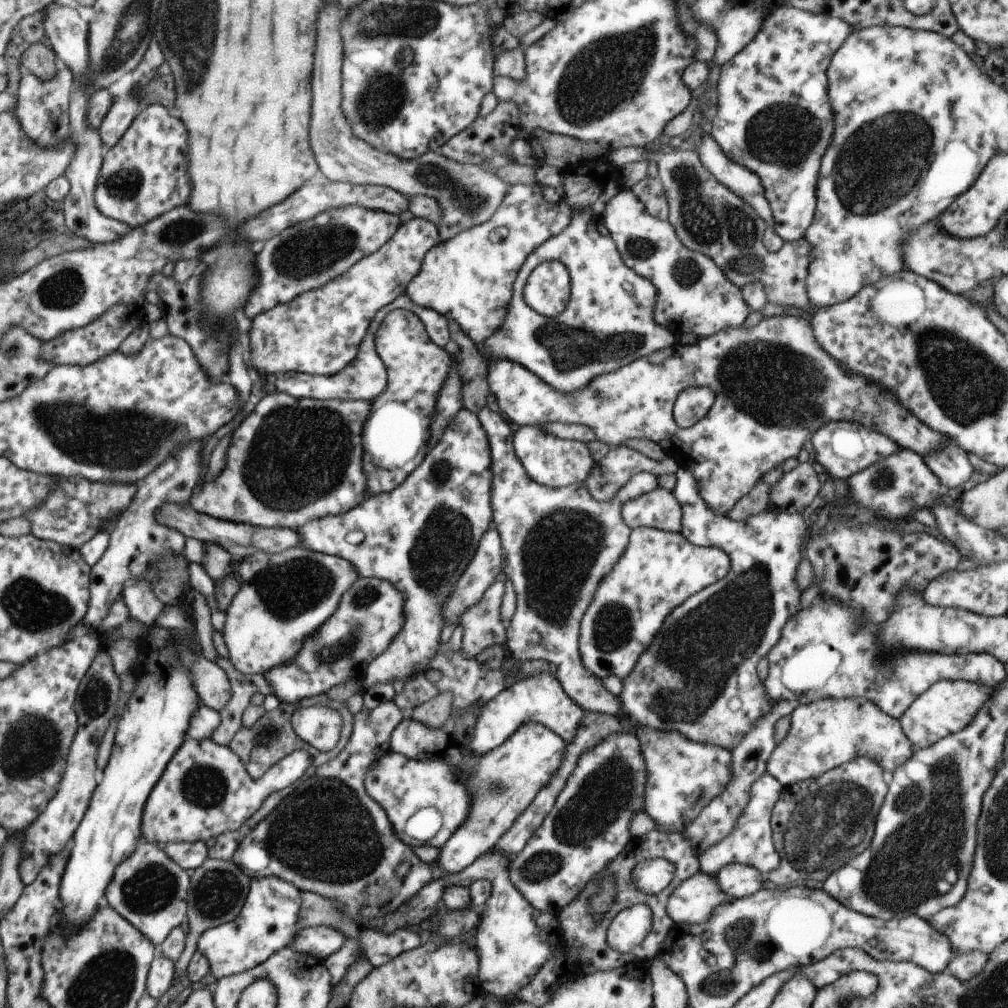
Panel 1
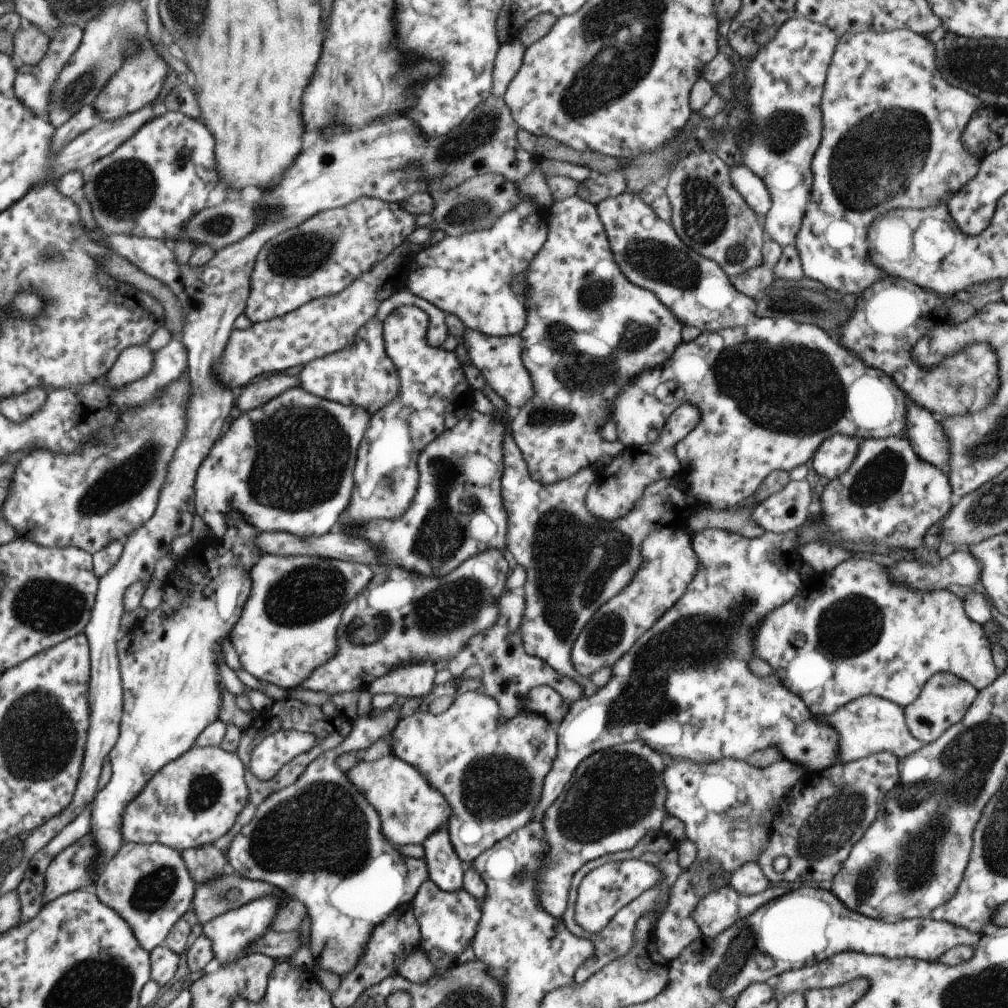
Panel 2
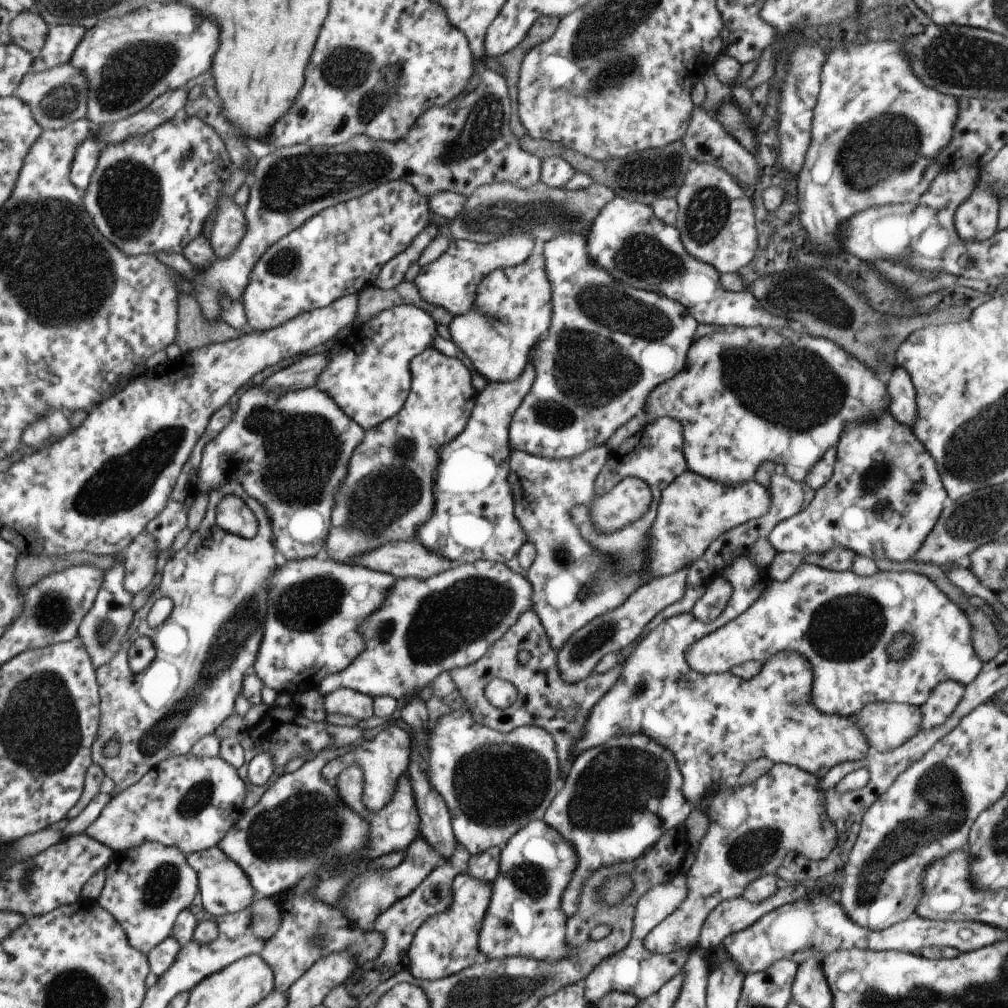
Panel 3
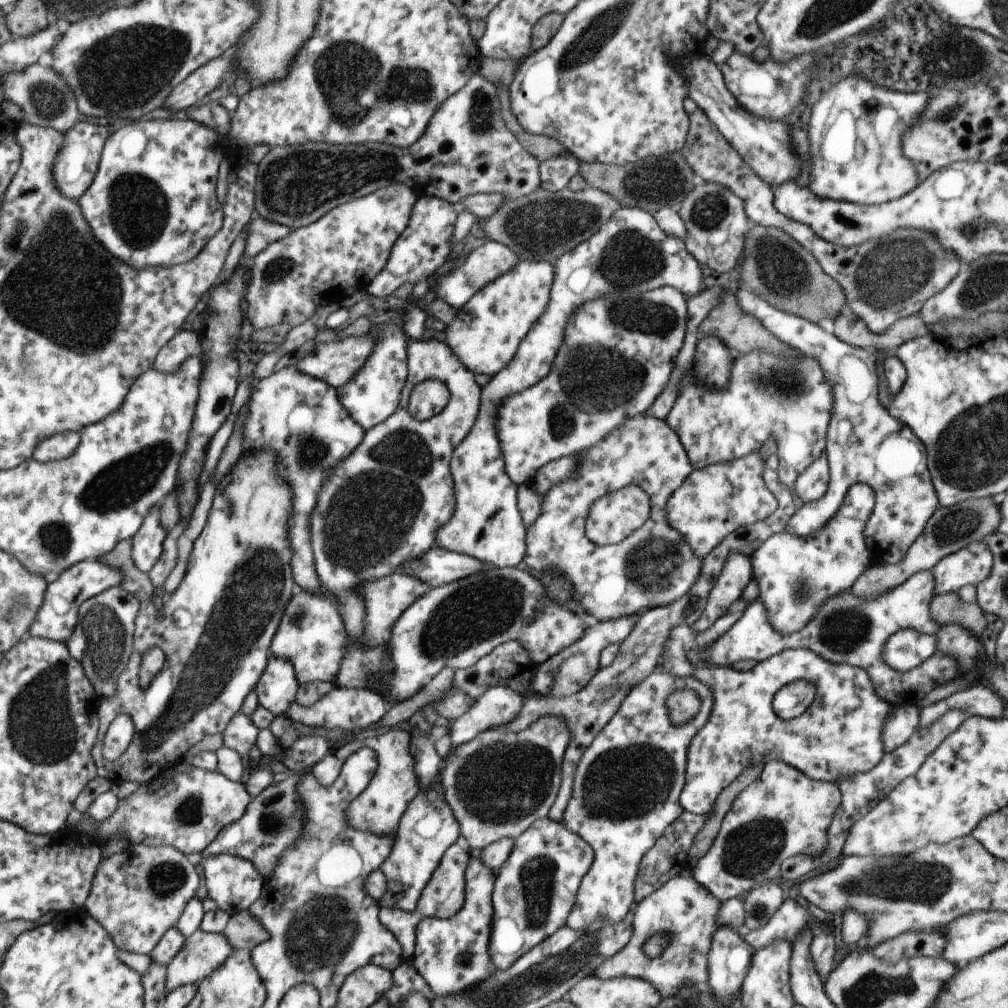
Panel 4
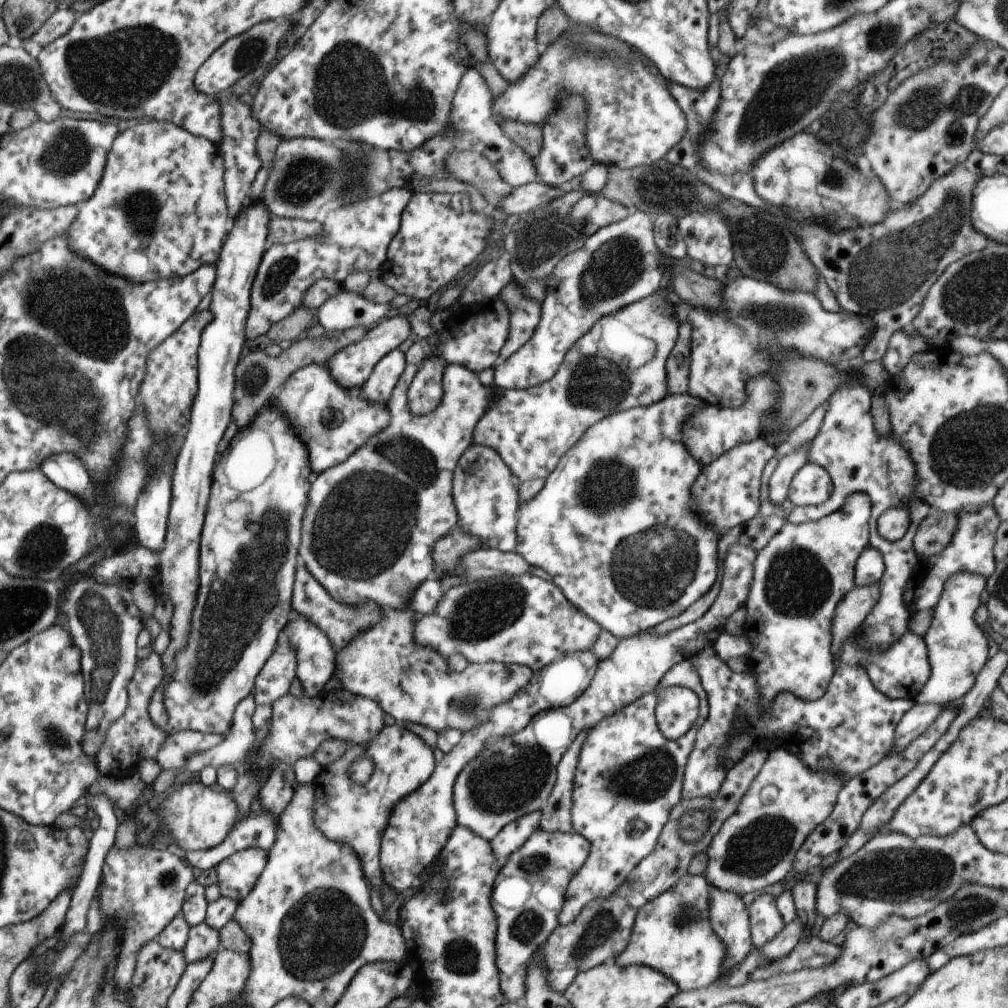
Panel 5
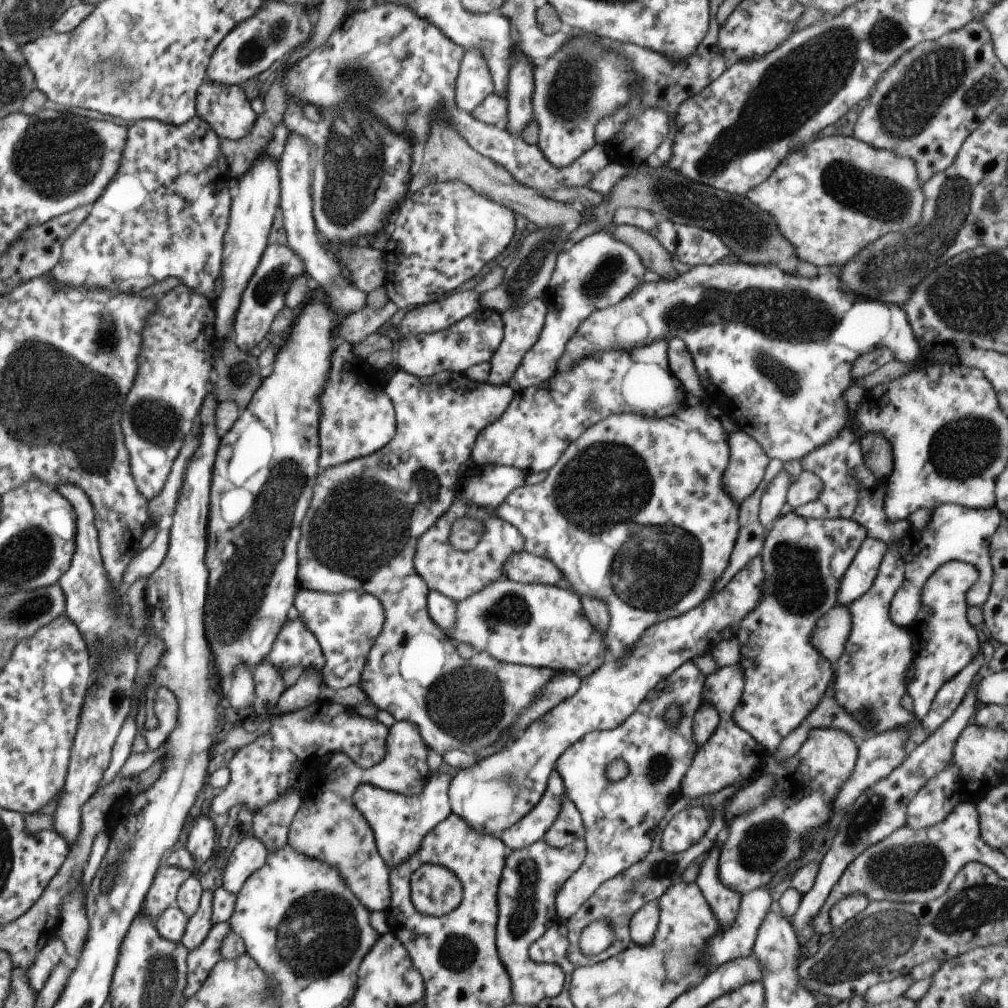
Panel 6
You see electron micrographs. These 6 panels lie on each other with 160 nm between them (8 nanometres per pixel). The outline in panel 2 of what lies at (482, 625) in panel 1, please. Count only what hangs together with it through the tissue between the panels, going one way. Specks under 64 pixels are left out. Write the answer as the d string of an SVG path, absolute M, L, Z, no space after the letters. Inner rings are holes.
M520 592L503 593L498 598L496 608L498 617L492 628L470 637L468 646L462 648L447 663L446 668L449 670L453 680L457 680L460 674L469 666L473 666L473 664L481 666L482 676L476 685L481 685L483 690L480 690L480 692L492 698L493 702L495 702L497 718L505 721L510 721L518 714L533 714L528 708L527 694L533 687L539 685L547 685L549 688L555 689L561 700L569 708L576 700L585 696L585 692L578 682L560 675L549 665L545 666L541 659L528 655L523 650L519 627L524 609L524 600Z

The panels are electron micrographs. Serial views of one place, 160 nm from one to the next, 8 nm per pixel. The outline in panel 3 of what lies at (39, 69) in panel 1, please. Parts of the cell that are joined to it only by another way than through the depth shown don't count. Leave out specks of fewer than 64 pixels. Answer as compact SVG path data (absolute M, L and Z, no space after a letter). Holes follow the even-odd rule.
M21 11L14 15L8 24L10 42L36 57L46 39L46 25L37 12Z

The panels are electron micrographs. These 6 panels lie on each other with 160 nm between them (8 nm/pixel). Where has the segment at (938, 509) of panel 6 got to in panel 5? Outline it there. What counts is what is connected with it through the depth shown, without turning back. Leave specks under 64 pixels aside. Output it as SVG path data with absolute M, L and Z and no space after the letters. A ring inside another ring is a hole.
M992 503L981 505L980 507L961 507L956 514L956 527L953 531L952 539L946 544L946 547L939 552L939 554L927 555L925 558L917 556L913 574L910 576L907 583L905 583L903 592L901 593L901 600L904 607L907 609L909 615L915 611L929 611L937 602L938 596L942 591L945 579L949 575L955 575L956 572L965 571L968 573L975 573L987 578L994 571L994 556L992 548L995 542L995 531L1001 522Z

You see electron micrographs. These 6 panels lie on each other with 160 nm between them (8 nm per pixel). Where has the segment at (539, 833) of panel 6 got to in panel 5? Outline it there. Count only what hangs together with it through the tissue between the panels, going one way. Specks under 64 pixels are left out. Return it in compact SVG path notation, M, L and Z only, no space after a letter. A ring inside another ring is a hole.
M533 811L507 823L488 841L493 856L500 866L505 864L510 853L517 850L529 838L529 835L533 834L533 831L540 828L541 813L541 811Z

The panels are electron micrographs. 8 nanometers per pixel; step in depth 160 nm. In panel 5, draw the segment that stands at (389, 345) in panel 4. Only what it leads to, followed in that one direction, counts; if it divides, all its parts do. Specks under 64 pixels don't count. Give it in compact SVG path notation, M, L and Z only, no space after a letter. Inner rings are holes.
M398 349L382 356L360 388L362 397L366 401L383 403L386 406L389 395L403 372L404 364L404 354Z

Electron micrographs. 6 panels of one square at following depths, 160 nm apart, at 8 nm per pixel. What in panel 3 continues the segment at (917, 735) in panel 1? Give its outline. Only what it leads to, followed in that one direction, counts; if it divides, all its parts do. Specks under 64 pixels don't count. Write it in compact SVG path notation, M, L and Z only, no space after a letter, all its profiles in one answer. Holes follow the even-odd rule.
M943 681L934 686L927 700L919 707L921 711L921 729L930 729L947 720L960 702L964 685L957 681Z

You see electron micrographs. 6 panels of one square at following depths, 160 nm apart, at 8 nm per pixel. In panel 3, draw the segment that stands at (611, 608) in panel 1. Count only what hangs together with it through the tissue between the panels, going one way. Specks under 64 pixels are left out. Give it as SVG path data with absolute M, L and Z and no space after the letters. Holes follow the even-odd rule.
M686 568L639 585L619 606L593 618L591 622L572 632L556 652L555 666L561 680L567 684L583 680L593 672L594 666L604 654L618 653L624 646L632 643L659 611L684 595Z

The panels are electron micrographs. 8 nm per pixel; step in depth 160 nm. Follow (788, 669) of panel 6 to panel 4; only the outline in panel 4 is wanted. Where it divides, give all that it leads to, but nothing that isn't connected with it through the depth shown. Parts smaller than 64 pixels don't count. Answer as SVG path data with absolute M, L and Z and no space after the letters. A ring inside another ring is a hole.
M855 483L848 488L836 514L819 531L801 538L785 531L771 535L750 557L752 578L757 584L757 599L767 609L771 628L781 635L799 632L828 599L851 589L855 579L869 566L871 557L864 543L863 529L874 507L874 492L865 483ZM797 679L788 682L773 694L771 699L773 712L781 720L799 718L800 714L805 712L805 709L812 703L814 692L815 687L811 681Z

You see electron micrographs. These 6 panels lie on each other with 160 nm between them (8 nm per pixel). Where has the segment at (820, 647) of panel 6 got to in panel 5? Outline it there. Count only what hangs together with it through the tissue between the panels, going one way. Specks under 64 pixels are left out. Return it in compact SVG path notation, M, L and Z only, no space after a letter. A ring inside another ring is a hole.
M868 580L867 584L853 587L835 607L831 623L831 650L833 662L837 664L837 650L860 627L865 615L872 609L878 597L878 582Z

